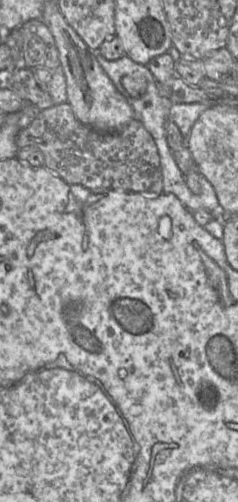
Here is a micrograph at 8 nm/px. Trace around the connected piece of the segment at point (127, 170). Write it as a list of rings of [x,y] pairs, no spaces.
[[[64,102],[38,111],[34,120],[19,131],[16,144],[19,149],[38,149],[44,156],[44,167],[49,171],[72,184],[81,185],[90,190],[111,190],[146,195],[160,195],[164,190],[157,146],[142,122],[136,118],[133,118],[120,130],[99,131],[81,123],[76,118],[70,104]]]

